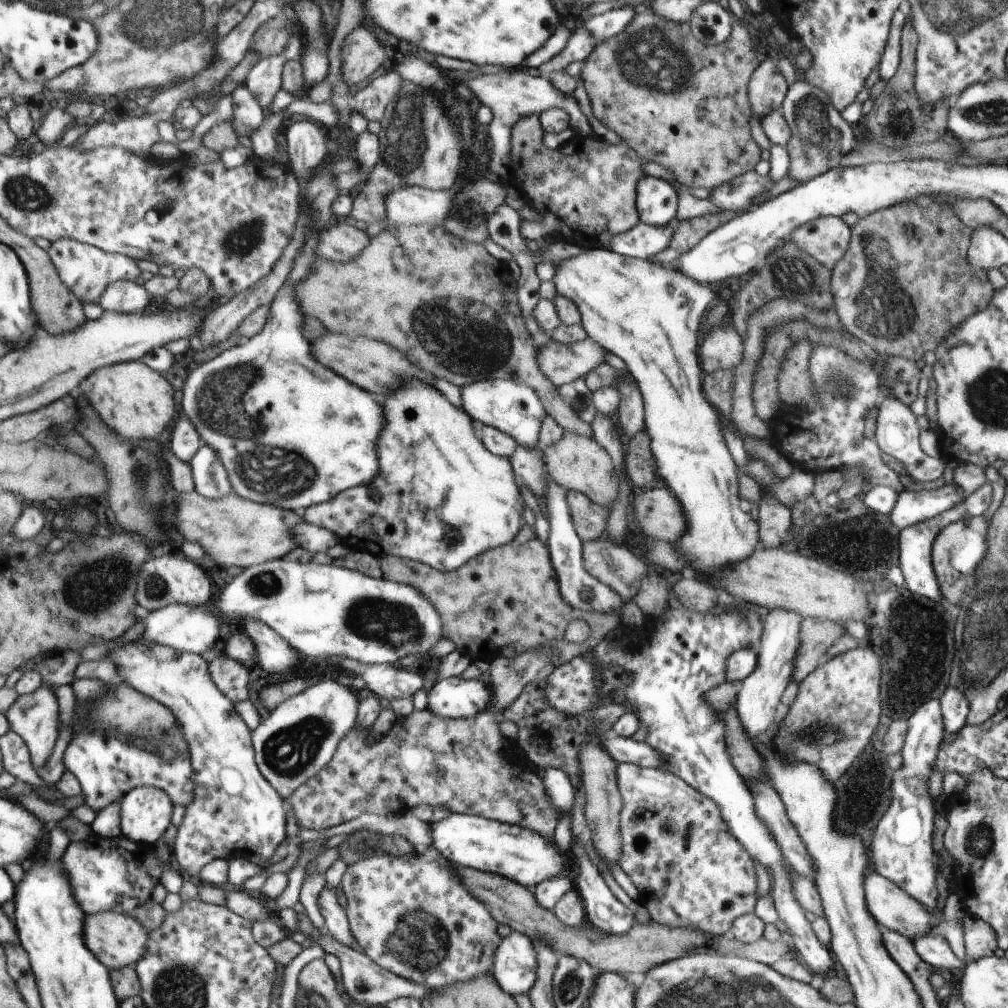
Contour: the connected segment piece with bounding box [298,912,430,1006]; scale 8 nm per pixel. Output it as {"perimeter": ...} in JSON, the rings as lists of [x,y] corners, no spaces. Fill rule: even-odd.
{"perimeter":[[[307,912],[298,914],[298,930],[301,934],[304,934],[305,937],[310,938],[314,944],[320,945],[325,952],[332,953],[339,958],[344,988],[346,993],[355,1002],[356,1000],[365,1000],[365,1002],[369,1002],[369,1004],[380,1004],[384,1006],[386,1002],[397,997],[415,997],[420,1000],[421,997],[424,997],[430,991],[428,988],[425,988],[423,984],[408,981],[377,966],[365,953],[361,954],[361,952],[351,949],[349,945],[337,940],[331,932],[327,931],[323,934],[320,928],[312,923],[311,917]]]}

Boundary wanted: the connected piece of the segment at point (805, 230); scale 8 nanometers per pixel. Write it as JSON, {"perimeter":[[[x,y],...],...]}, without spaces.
{"perimeter":[[[827,215],[806,222],[781,244],[793,243],[831,270],[848,247],[849,239],[850,228],[841,217]]]}

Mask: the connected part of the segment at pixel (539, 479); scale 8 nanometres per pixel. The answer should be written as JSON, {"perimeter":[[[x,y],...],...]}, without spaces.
{"perimeter":[[[517,445],[513,456],[508,458],[514,475],[535,498],[544,498],[548,487],[548,474],[544,469],[542,451]]]}

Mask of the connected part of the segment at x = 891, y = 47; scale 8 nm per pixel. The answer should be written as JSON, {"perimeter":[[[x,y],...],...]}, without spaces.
{"perimeter":[[[898,8],[890,21],[889,39],[886,41],[885,52],[882,53],[877,70],[878,78],[887,82],[896,71],[899,62],[900,36],[902,26],[907,21],[906,9]]]}

